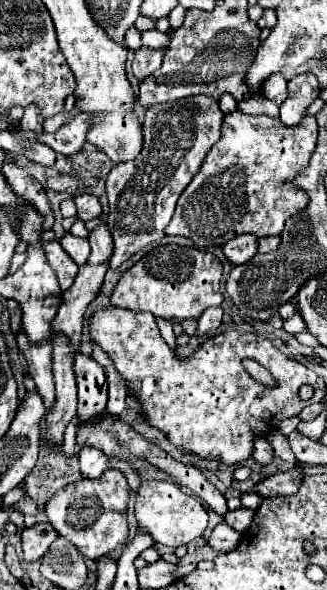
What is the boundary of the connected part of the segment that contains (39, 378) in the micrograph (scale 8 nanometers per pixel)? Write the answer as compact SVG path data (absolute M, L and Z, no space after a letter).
M23 329L17 331L17 347L19 351L25 355L27 359L27 369L41 393L41 397L45 399L45 407L49 409L55 401L55 383L53 383L53 373L51 373L51 353L53 353L53 345L51 343L37 343L37 347L33 347L33 343L29 343L29 339L25 339Z

